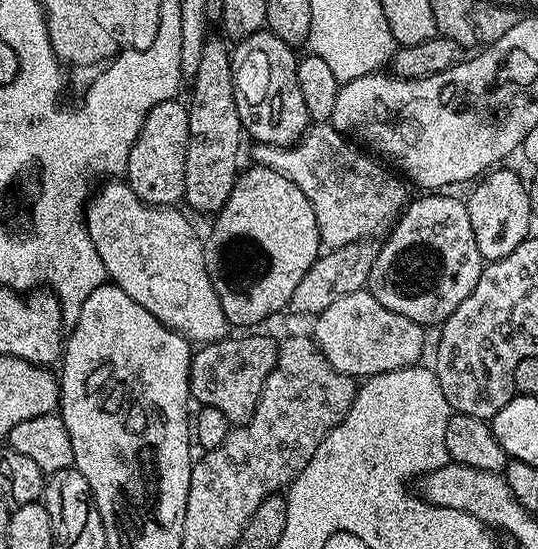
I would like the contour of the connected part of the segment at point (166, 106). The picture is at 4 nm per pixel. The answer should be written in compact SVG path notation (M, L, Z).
M175 100L173 102L159 102L155 101L150 106L148 116L144 120L144 124L140 128L140 136L136 136L136 144L132 144L132 152L128 152L128 164L126 165L126 172L124 181L127 186L132 188L132 192L136 192L136 196L141 202L147 202L149 206L174 206L183 201L186 192L186 149L188 148L188 106L185 101Z

